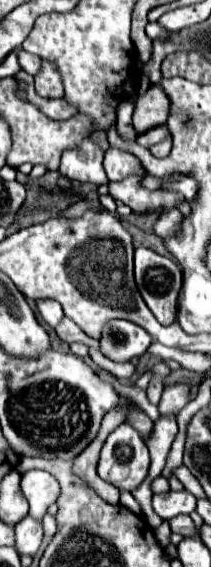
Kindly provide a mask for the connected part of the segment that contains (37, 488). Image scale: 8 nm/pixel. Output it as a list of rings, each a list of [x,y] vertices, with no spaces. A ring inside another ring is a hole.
[[[29,471],[21,475],[21,491],[29,501],[29,515],[43,519],[47,507],[59,497],[59,481],[47,471]]]

